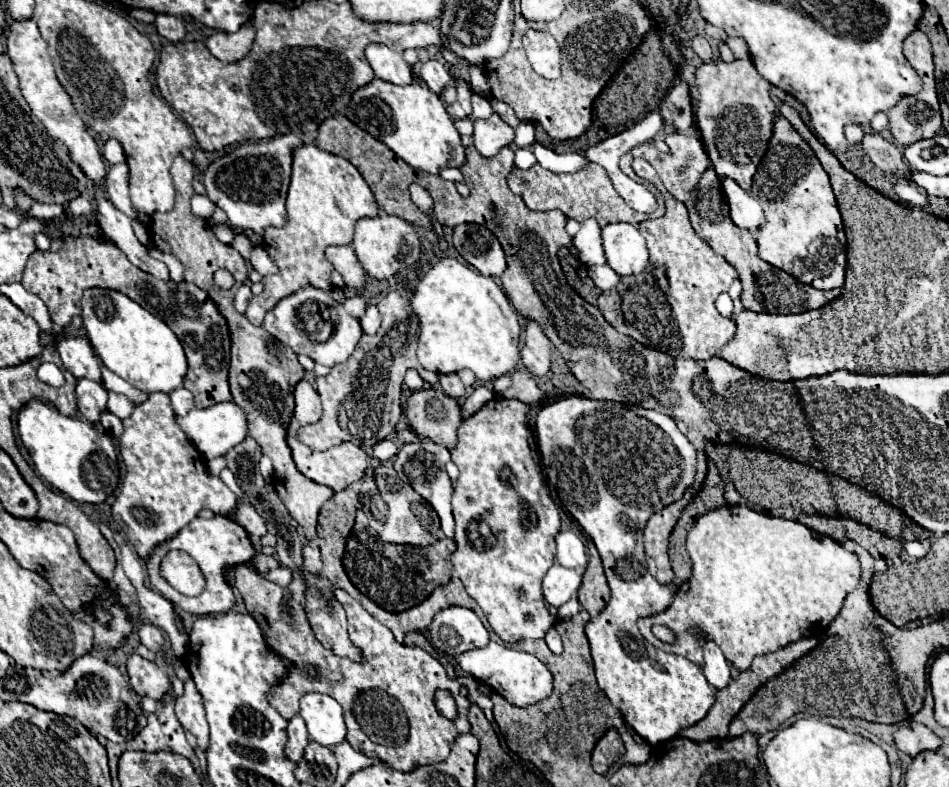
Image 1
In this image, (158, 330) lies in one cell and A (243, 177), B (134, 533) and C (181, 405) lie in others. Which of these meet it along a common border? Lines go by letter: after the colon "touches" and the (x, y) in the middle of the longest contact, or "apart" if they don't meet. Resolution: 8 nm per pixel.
A: apart
B: touches (160, 391)
C: touches (175, 388)

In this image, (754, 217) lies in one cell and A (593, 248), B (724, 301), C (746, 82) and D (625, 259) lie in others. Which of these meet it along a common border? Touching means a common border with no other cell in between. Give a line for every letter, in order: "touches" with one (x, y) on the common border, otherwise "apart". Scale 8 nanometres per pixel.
A: apart
B: apart
C: touches (735, 181)
D: apart

